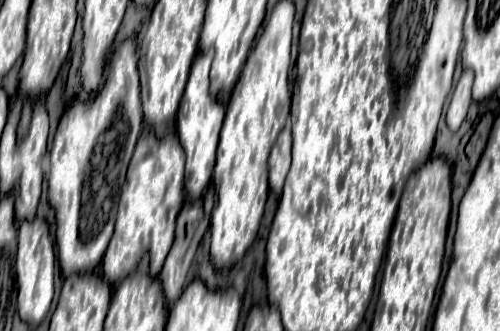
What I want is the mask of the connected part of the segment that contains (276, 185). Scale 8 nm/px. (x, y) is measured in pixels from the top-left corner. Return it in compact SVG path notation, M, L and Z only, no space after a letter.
M290 123L286 129L282 129L272 153L270 153L270 189L280 195L284 187L286 173L290 169L290 147L292 147L292 137L290 137Z

